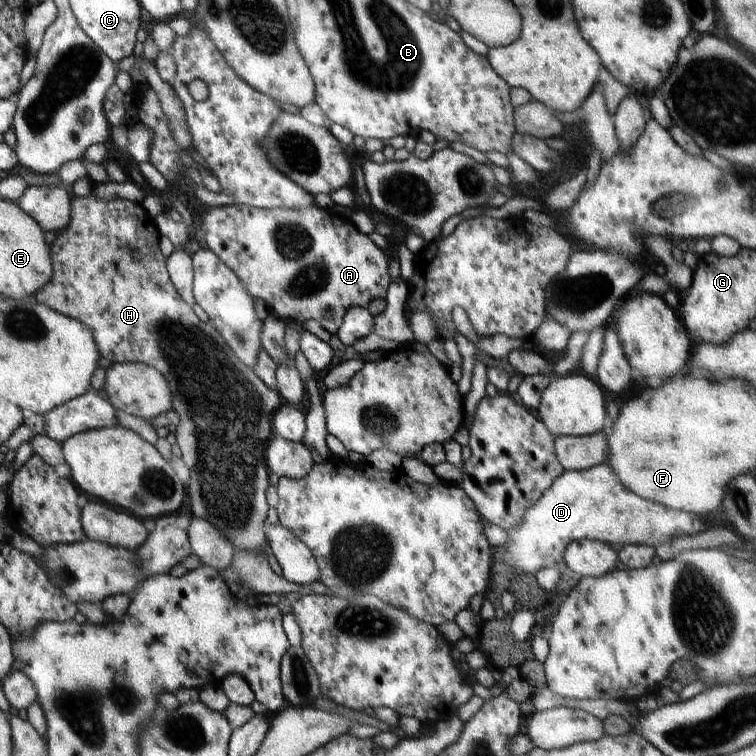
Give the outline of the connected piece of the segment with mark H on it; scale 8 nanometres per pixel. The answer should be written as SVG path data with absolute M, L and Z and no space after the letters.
M93 194L85 197L71 197L71 219L67 227L59 232L56 239L50 245L50 256L53 264L53 275L50 282L47 282L36 294L35 298L38 302L44 303L48 308L56 312L72 317L78 322L86 324L92 331L95 343L97 344L99 353L104 358L108 358L112 363L144 363L149 367L154 367L167 380L169 389L172 391L172 409L178 413L180 422L176 427L175 436L176 444L180 446L182 452L181 459L186 462L186 466L192 472L192 480L190 480L190 488L187 492L190 494L191 516L200 517L201 519L211 522L217 526L226 538L233 544L236 549L248 549L253 551L261 551L268 545L265 535L264 526L266 525L267 512L271 509L266 500L266 489L269 487L268 475L270 470L267 464L264 464L264 452L266 452L266 444L272 438L273 426L271 420L274 413L282 404L282 397L277 390L268 388L256 373L248 368L226 344L221 334L214 328L210 322L202 322L189 304L176 292L172 281L170 280L166 258L160 251L161 234L157 226L152 221L151 216L144 210L144 207L128 199L121 199L114 196L111 200L95 198Z

